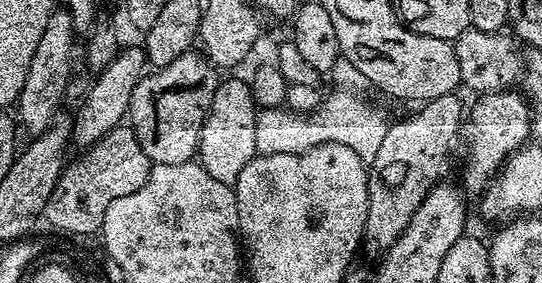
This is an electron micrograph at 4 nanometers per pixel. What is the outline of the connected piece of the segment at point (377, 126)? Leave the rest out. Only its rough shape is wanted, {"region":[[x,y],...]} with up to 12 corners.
{"region":[[359,93],[260,109],[260,155],[351,146],[372,162],[390,117]]}

